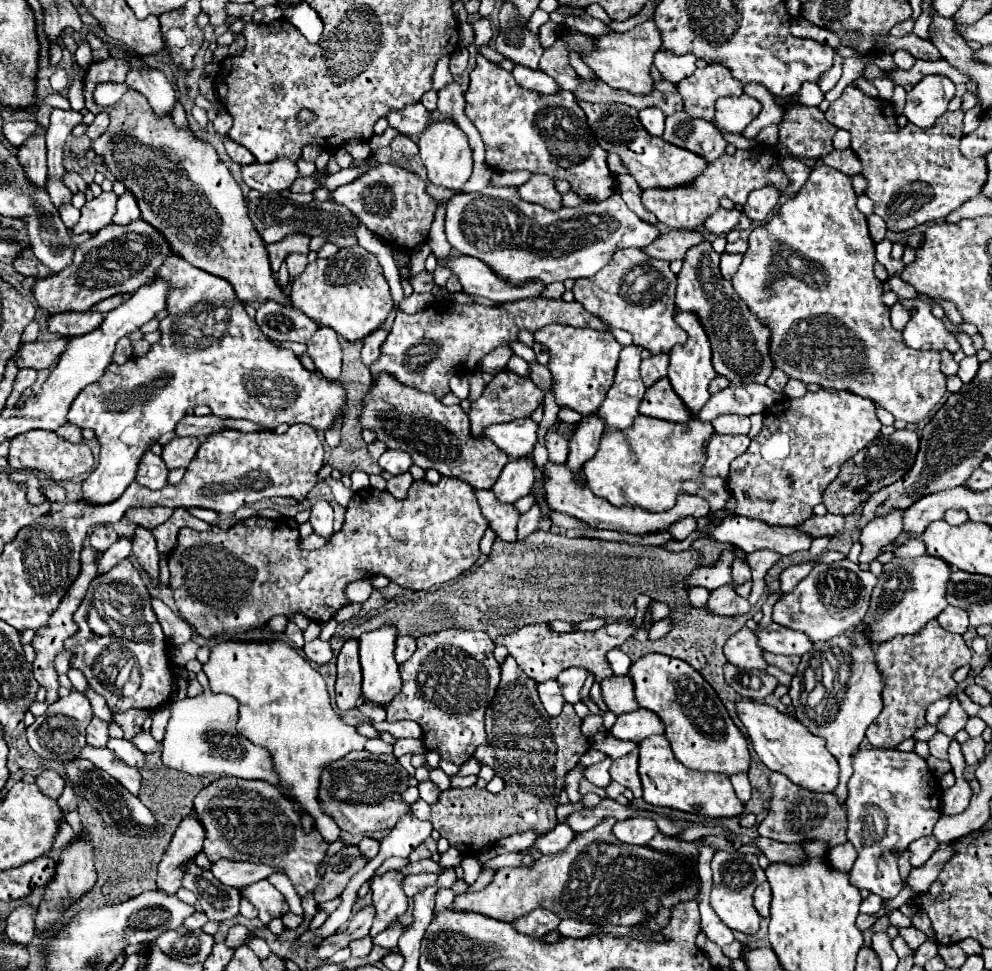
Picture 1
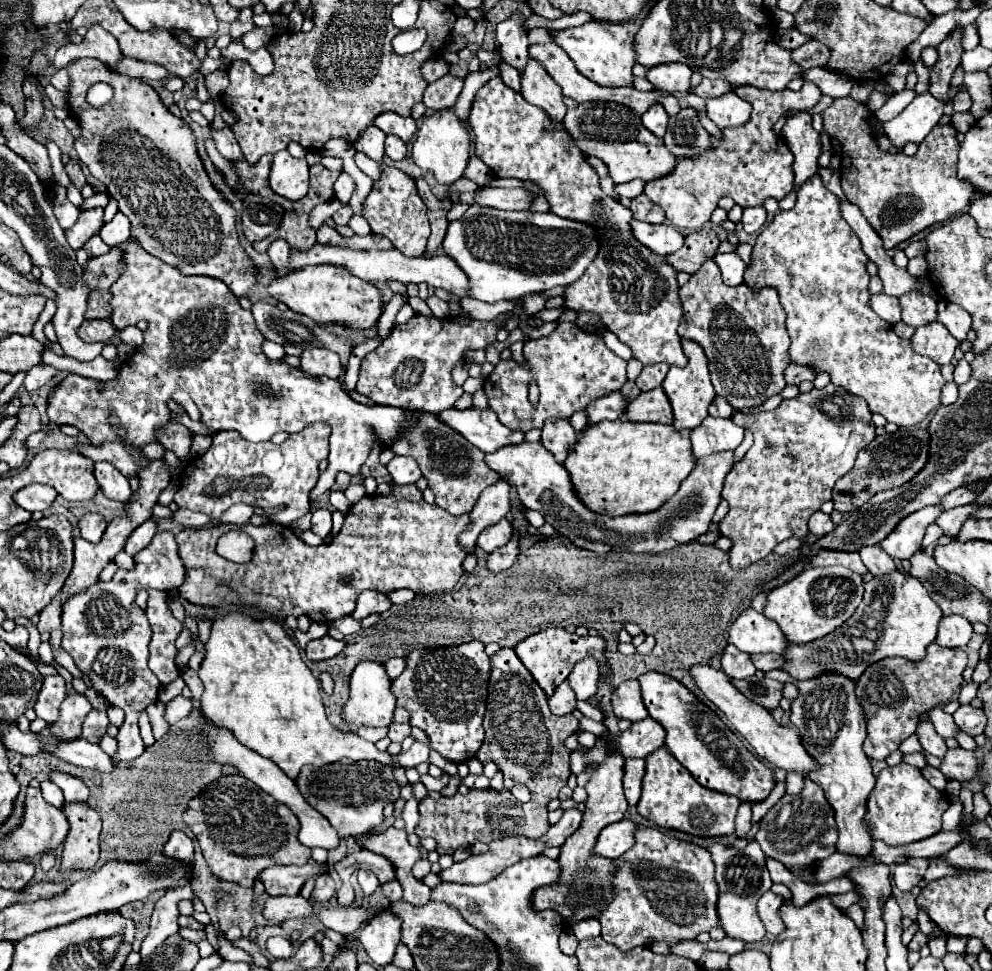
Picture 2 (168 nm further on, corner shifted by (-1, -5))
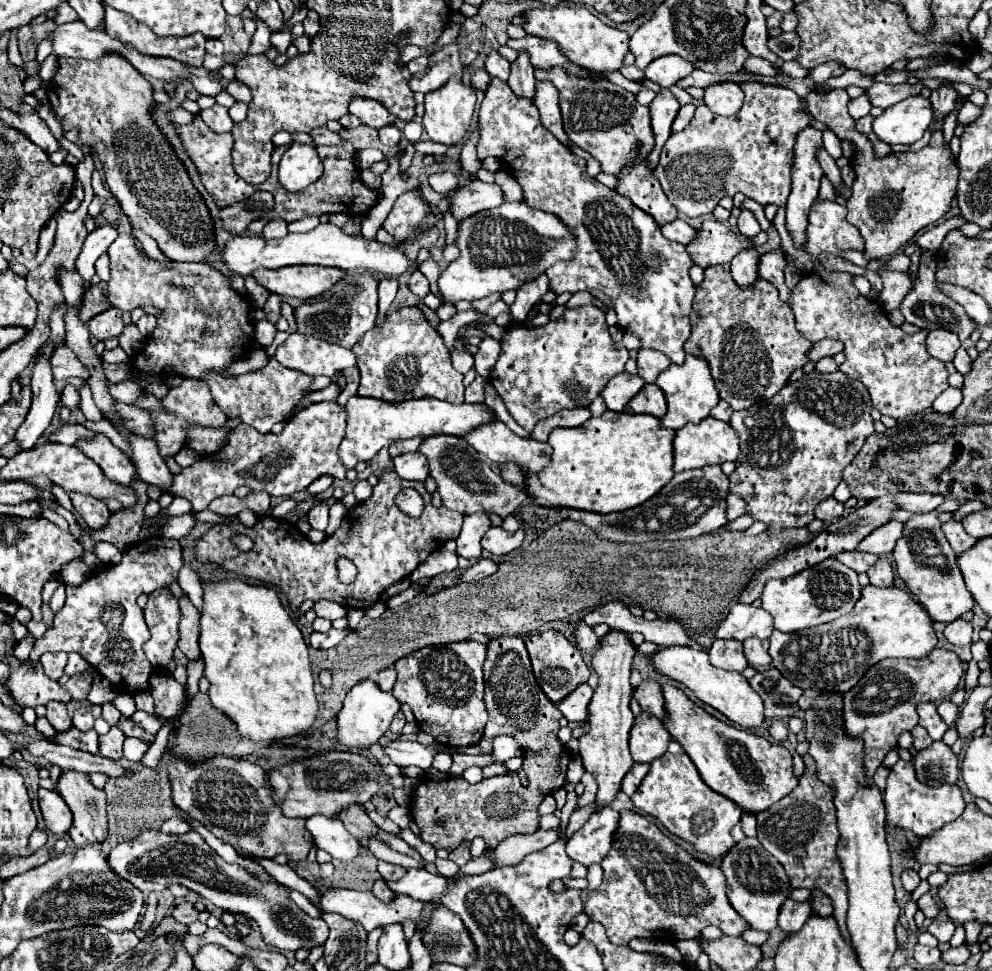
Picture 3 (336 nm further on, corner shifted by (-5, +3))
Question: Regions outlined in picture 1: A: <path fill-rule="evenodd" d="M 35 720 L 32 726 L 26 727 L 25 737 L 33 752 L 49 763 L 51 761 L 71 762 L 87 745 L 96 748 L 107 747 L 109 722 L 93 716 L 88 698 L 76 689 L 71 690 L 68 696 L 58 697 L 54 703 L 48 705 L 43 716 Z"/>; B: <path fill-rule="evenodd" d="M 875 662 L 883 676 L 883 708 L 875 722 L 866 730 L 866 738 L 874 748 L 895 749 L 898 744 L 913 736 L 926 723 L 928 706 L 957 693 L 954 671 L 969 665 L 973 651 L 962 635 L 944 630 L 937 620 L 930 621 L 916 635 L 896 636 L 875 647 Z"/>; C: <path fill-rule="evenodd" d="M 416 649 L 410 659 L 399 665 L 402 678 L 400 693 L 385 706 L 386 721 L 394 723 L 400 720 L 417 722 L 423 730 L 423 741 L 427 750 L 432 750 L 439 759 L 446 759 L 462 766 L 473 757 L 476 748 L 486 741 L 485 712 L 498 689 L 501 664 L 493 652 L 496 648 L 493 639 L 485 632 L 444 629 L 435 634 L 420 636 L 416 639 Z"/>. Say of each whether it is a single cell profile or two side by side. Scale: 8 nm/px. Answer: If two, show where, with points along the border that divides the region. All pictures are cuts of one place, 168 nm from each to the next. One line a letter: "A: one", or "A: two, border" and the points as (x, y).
A: two, border (93, 716), (84, 730), (85, 742), (87, 744)
B: one
C: one

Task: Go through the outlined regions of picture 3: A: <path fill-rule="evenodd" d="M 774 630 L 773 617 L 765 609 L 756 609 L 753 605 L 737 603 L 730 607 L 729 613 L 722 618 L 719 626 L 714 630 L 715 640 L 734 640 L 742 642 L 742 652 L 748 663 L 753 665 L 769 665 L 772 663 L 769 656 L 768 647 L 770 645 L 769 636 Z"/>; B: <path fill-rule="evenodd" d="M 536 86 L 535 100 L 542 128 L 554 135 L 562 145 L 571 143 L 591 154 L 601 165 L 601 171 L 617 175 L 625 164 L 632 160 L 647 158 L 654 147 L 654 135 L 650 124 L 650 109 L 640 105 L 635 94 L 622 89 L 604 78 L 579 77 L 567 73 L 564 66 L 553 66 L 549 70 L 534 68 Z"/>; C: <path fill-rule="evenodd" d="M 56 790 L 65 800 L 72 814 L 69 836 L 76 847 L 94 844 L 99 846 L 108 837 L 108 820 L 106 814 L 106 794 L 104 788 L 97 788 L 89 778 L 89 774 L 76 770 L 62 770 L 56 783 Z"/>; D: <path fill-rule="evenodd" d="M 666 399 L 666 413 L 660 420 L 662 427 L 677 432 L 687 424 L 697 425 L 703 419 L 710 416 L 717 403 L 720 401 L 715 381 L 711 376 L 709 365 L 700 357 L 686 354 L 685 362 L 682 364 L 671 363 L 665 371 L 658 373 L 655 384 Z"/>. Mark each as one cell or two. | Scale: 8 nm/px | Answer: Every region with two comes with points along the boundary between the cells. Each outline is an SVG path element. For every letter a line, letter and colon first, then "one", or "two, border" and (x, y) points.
A: two, border (767, 639), (749, 636), (741, 641)
B: two, border (538, 82), (549, 81), (556, 88), (562, 128), (571, 142)
C: one
D: one

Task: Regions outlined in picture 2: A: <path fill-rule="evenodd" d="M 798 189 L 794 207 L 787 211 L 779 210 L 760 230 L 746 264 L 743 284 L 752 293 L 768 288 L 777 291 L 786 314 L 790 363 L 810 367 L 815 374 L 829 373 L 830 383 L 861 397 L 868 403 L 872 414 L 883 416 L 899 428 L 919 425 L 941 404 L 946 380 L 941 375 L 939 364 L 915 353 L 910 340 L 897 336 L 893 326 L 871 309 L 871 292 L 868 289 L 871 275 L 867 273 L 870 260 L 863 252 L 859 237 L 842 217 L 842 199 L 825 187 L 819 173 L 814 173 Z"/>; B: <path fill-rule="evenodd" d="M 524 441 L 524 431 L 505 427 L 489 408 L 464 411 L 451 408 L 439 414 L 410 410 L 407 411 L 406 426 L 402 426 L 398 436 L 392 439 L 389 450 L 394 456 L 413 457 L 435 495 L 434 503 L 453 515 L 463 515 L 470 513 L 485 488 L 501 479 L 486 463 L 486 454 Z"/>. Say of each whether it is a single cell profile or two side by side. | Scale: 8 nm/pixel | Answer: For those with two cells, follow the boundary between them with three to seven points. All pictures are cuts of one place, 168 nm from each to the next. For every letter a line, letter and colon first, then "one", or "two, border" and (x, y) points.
A: one
B: two, border (439, 414), (439, 417), (446, 424), (454, 428), (485, 454)

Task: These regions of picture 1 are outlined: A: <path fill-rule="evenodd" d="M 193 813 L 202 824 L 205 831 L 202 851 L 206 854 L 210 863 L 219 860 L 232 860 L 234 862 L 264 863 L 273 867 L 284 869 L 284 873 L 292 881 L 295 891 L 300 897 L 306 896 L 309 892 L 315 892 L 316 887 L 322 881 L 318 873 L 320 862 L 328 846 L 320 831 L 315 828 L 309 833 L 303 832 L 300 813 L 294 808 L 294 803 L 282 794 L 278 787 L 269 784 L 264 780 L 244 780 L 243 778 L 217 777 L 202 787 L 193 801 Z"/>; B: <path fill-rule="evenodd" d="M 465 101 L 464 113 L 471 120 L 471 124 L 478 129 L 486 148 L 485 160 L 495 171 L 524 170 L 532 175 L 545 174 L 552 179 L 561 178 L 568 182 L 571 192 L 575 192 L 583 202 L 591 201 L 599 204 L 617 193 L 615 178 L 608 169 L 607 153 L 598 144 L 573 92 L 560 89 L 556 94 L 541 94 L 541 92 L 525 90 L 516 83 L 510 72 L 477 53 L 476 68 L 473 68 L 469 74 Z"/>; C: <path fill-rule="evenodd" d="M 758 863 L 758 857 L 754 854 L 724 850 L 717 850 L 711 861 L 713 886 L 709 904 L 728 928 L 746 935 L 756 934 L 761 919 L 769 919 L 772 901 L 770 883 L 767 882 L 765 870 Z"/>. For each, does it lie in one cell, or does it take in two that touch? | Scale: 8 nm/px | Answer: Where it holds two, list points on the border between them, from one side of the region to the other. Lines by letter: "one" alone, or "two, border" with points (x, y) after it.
A: one
B: one
C: two, border (766, 881), (764, 880), (754, 890), (752, 895), (753, 907), (761, 918)

